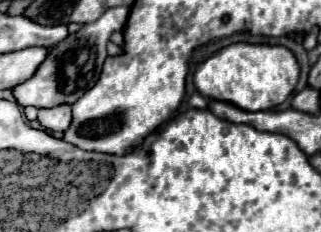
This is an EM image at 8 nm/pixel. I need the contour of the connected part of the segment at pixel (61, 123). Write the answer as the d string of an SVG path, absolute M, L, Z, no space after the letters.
M57 105L53 109L41 109L37 119L51 133L65 133L65 129L69 129L71 125L71 107Z

